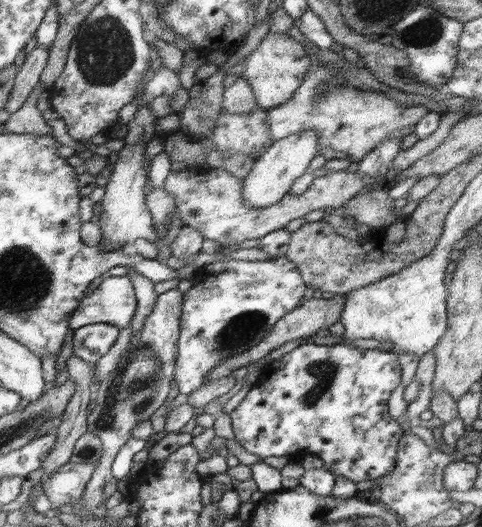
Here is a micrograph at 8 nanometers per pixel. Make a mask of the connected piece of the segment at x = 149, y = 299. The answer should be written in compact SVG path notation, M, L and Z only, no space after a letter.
M129 267L124 274L129 276L131 281L134 282L134 290L138 298L136 313L130 323L133 336L142 329L145 319L147 319L149 313L153 312L158 295L154 290L154 283L144 275L141 275L136 269L130 269Z

